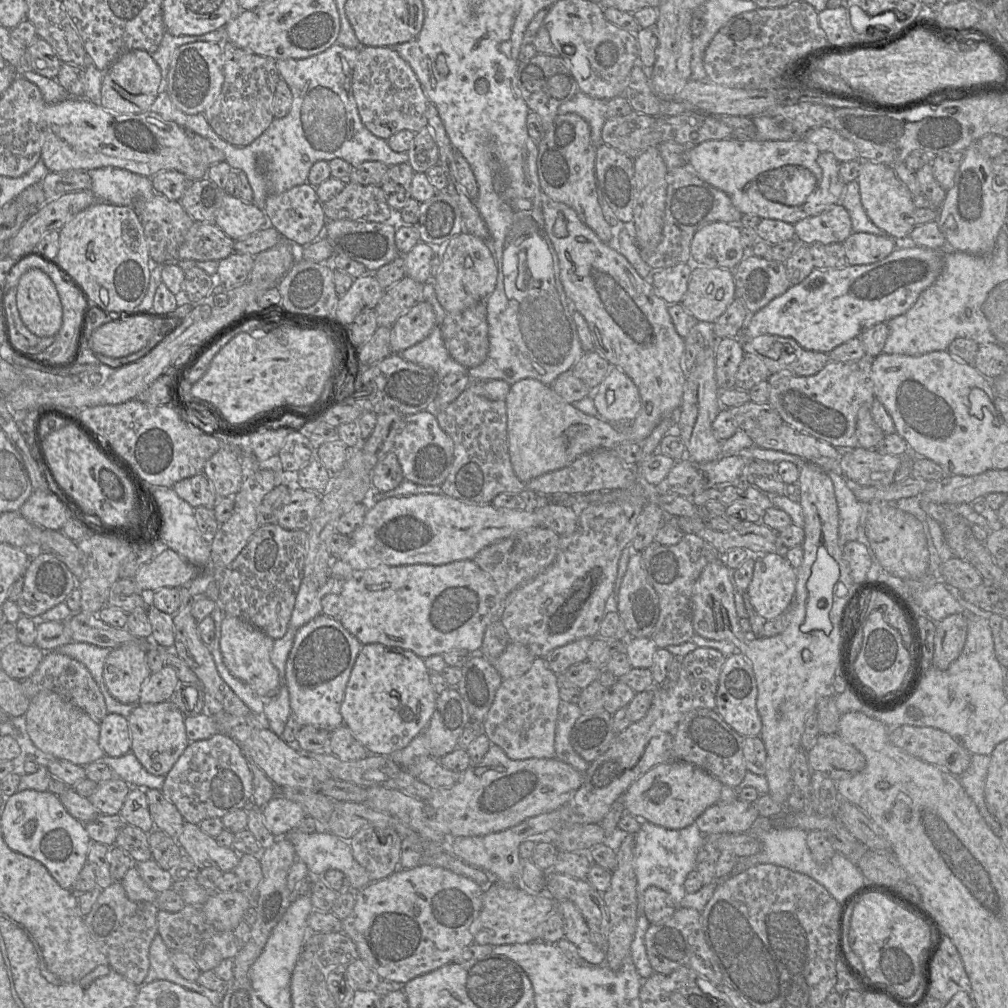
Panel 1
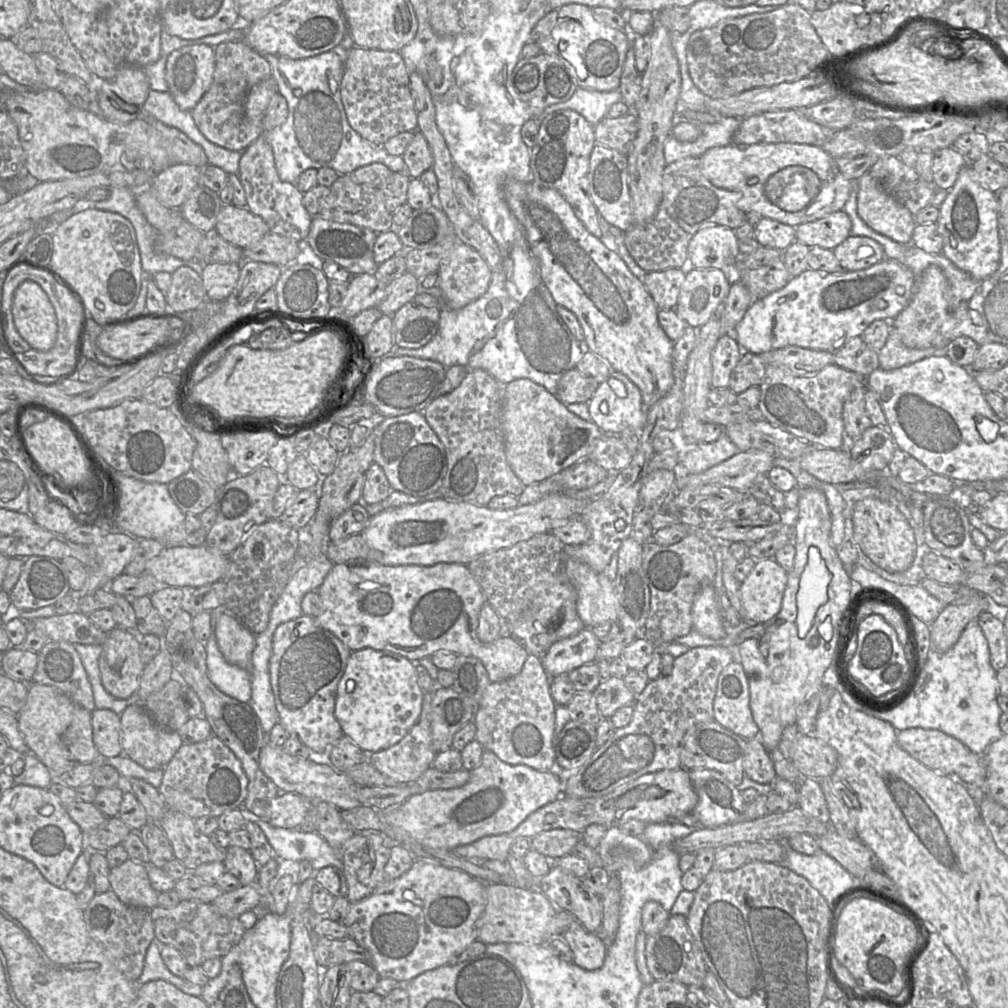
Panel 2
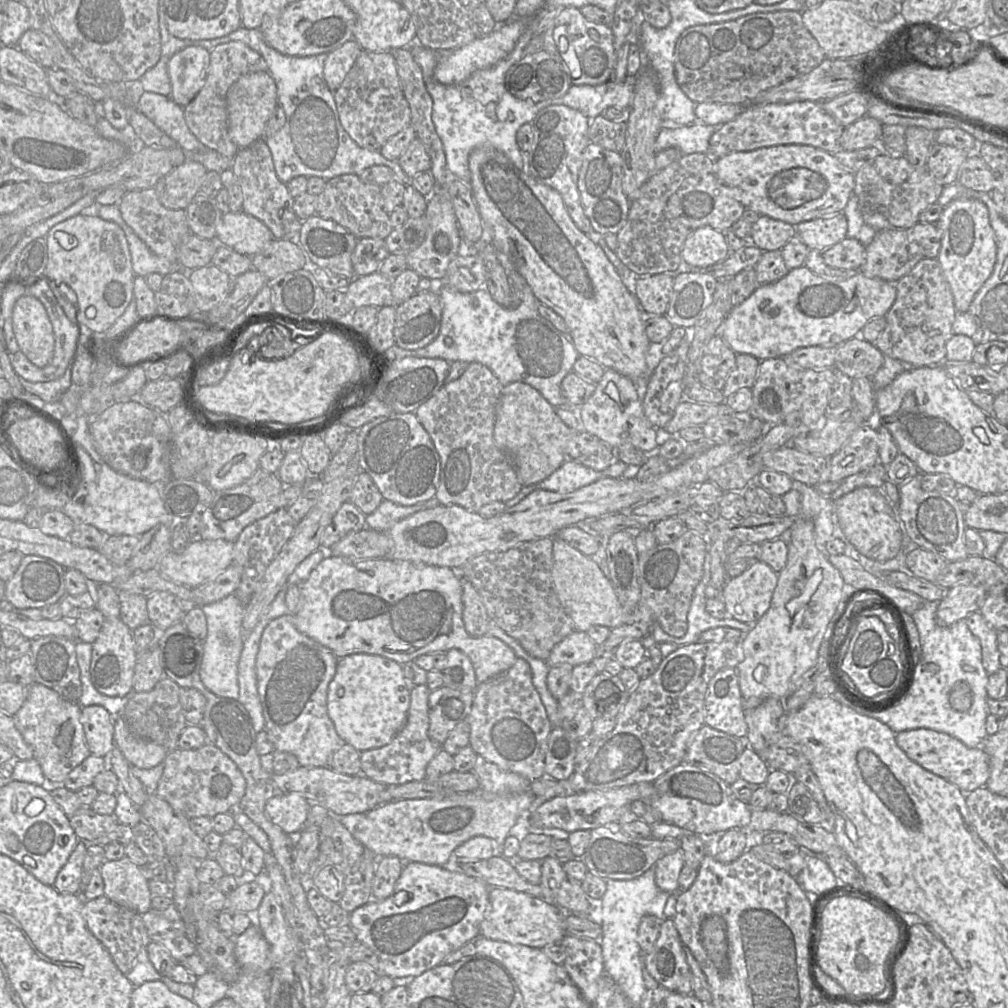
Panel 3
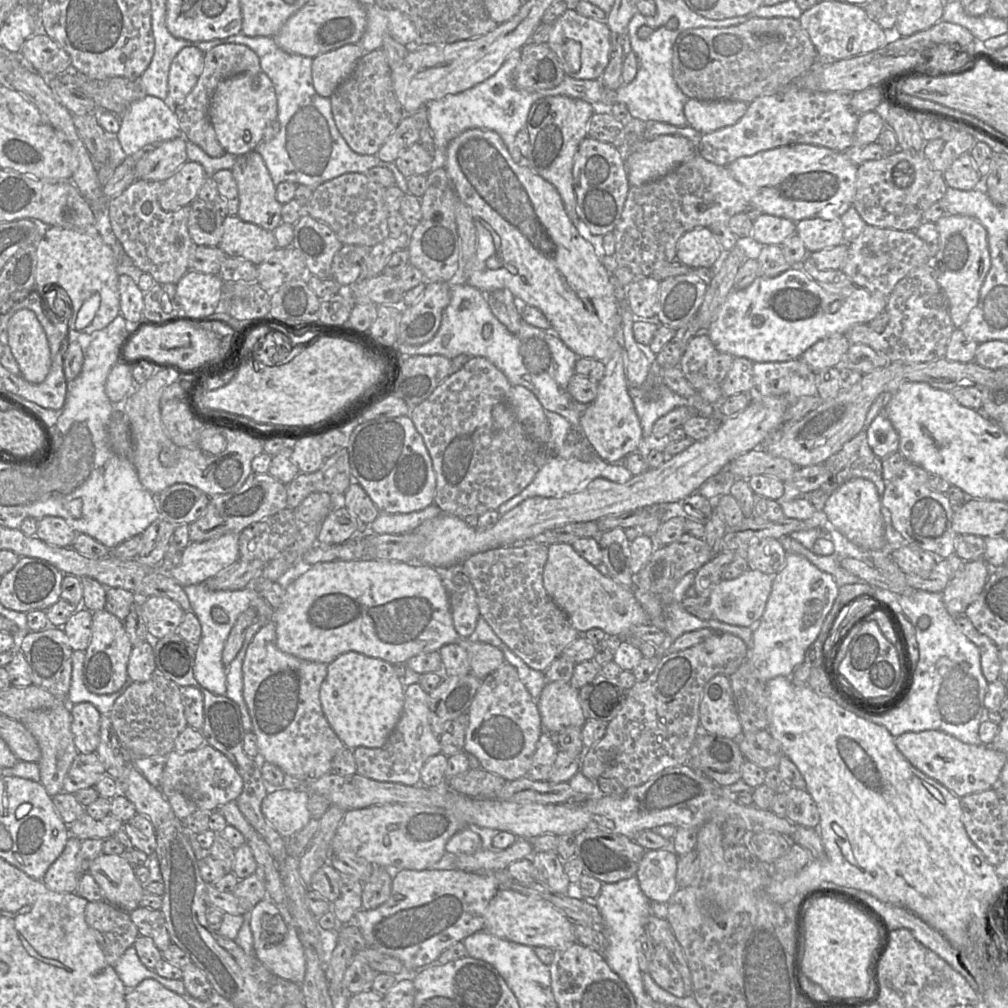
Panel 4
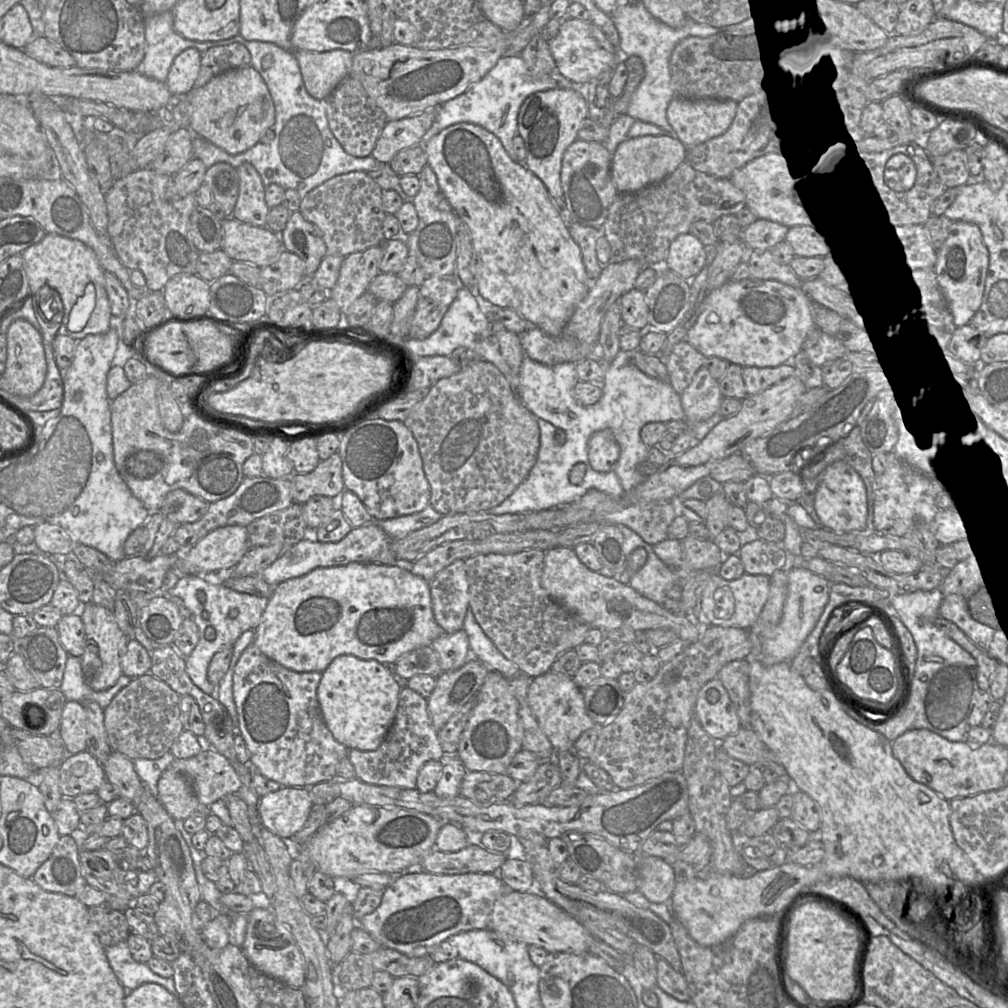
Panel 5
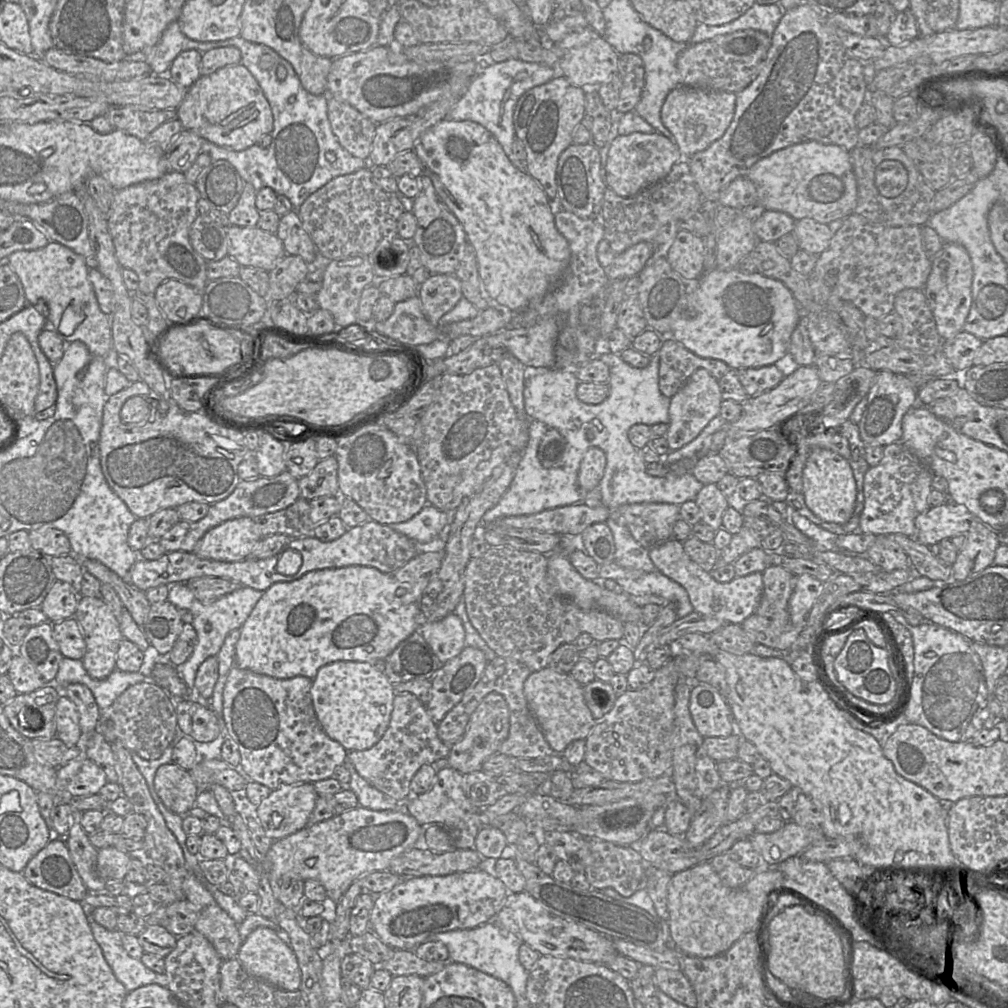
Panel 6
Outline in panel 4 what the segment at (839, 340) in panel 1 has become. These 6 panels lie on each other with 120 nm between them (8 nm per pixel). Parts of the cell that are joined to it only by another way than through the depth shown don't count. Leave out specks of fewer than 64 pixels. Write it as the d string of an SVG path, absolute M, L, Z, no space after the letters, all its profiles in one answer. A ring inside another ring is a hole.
M792 266L775 277L758 276L747 288L733 290L720 307L716 319L706 334L717 350L733 357L744 357L755 362L787 362L801 358L802 354L819 340L834 334L845 334L853 326L868 324L886 310L888 297L855 286L840 288L819 284L800 266Z

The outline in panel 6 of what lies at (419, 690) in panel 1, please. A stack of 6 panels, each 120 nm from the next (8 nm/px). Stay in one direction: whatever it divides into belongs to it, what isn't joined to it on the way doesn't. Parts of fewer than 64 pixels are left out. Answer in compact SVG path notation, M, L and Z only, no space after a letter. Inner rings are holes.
M335 661L322 666L311 686L312 704L323 731L347 752L374 746L388 728L394 685L369 662Z

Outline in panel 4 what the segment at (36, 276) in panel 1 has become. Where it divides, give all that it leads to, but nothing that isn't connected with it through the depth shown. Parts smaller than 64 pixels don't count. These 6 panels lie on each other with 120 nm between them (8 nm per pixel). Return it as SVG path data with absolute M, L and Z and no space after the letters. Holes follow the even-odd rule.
M29 309L17 310L8 322L7 334L20 376L32 384L42 383L51 368L51 351L35 313Z

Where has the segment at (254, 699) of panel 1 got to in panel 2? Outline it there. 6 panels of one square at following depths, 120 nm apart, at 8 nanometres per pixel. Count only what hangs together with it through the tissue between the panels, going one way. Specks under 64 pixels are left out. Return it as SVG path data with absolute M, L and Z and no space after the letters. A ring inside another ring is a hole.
M224 609L208 611L211 613L211 634L205 644L207 671L211 682L224 694L241 702L251 700L250 672L225 660L216 640L216 625Z

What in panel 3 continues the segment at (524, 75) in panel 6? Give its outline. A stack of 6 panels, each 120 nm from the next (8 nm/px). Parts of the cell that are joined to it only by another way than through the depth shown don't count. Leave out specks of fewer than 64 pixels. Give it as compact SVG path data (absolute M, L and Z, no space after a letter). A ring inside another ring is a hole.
M529 21L514 49L504 59L492 67L474 72L468 79L456 85L444 85L434 80L433 74L439 52L418 43L410 47L414 60L422 70L427 92L433 101L432 121L443 144L447 167L465 183L470 183L471 179L469 155L475 148L482 146L491 146L499 150L518 169L523 170L523 151L516 141L517 131L523 124L531 123L540 110L549 106L549 101L534 103L532 100L516 98L505 86L505 75L510 67L523 57L523 51L532 36Z

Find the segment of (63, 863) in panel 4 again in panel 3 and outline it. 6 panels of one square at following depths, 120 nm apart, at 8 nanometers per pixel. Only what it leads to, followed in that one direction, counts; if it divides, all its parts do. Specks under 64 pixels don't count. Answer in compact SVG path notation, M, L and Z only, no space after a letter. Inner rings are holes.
M78 841L65 865L60 869L53 887L61 893L78 894L82 867L88 843Z

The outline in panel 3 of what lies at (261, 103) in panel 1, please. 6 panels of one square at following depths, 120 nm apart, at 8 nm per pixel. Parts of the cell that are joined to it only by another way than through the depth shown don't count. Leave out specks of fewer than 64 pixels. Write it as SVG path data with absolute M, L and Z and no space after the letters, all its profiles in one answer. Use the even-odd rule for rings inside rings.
M242 42L223 43L210 51L210 64L205 83L195 98L183 107L185 122L200 143L225 157L236 156L239 148L231 141L228 134L227 92L240 77L267 70L263 57Z

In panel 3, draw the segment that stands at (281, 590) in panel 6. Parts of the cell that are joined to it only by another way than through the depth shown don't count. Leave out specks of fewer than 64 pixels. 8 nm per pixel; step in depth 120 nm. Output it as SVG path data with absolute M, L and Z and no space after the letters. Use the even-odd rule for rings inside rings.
M327 556L309 575L308 579L300 584L301 591L301 608L294 615L296 629L319 642L323 646L330 649L333 654L338 658L355 654L365 653L372 655L380 655L399 664L405 664L413 661L423 654L447 652L451 649L458 649L466 654L475 670L475 676L478 683L483 683L495 676L498 676L508 669L510 669L517 660L517 656L512 648L510 648L503 641L488 635L481 637L471 637L465 630L462 612L462 587L460 582L459 573L448 567L439 567L428 565L425 563L413 563L410 561L394 560L394 559L351 559L344 557Z

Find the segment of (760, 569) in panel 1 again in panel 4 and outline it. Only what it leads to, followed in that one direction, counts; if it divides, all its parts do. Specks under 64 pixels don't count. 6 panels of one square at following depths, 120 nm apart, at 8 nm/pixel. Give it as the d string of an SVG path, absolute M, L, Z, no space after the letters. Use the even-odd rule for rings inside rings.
M748 569L732 580L722 579L712 589L708 597L713 619L735 626L749 627L761 619L770 592L774 575L765 574L759 570Z

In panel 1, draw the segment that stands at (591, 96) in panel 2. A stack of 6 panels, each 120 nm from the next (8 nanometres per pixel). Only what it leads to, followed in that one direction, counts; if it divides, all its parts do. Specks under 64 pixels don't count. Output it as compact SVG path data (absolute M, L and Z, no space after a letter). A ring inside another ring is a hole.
M578 91L569 101L558 108L558 114L575 113L581 116L590 126L591 140L595 147L602 144L602 128L606 122L607 101L596 99Z

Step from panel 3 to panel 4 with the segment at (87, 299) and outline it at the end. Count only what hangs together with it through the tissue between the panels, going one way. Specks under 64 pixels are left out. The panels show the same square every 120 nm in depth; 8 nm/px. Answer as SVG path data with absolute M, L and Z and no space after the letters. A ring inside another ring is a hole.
M52 226L46 230L44 236L36 244L36 255L37 265L33 289L41 293L45 285L56 284L65 290L72 310L68 329L91 334L105 328L120 314L117 262L112 249L103 241L100 234L87 234L60 226Z

